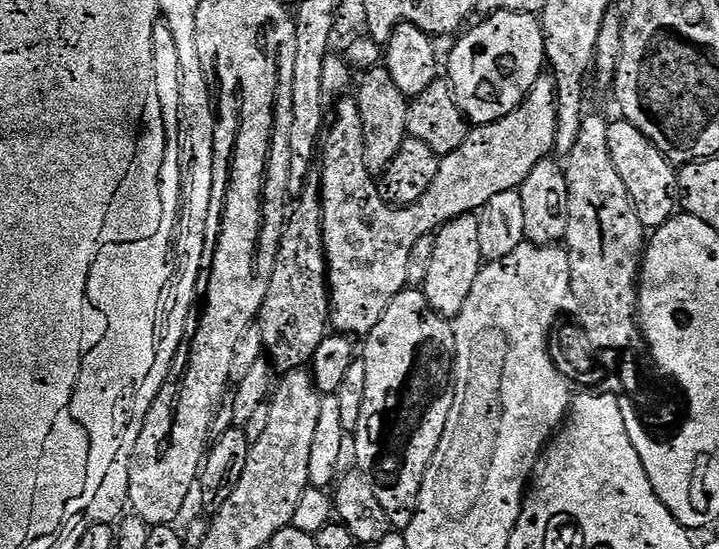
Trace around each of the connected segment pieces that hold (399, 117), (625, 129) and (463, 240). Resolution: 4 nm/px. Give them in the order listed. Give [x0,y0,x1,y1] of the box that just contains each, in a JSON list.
[[354,66,409,174],[608,118,678,230],[422,214,482,318]]

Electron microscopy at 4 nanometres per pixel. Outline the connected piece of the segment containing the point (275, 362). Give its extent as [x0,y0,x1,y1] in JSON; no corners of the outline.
[258,280,330,374]

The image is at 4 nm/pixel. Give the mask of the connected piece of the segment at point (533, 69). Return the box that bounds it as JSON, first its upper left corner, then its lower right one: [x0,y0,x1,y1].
[446,12,546,125]

